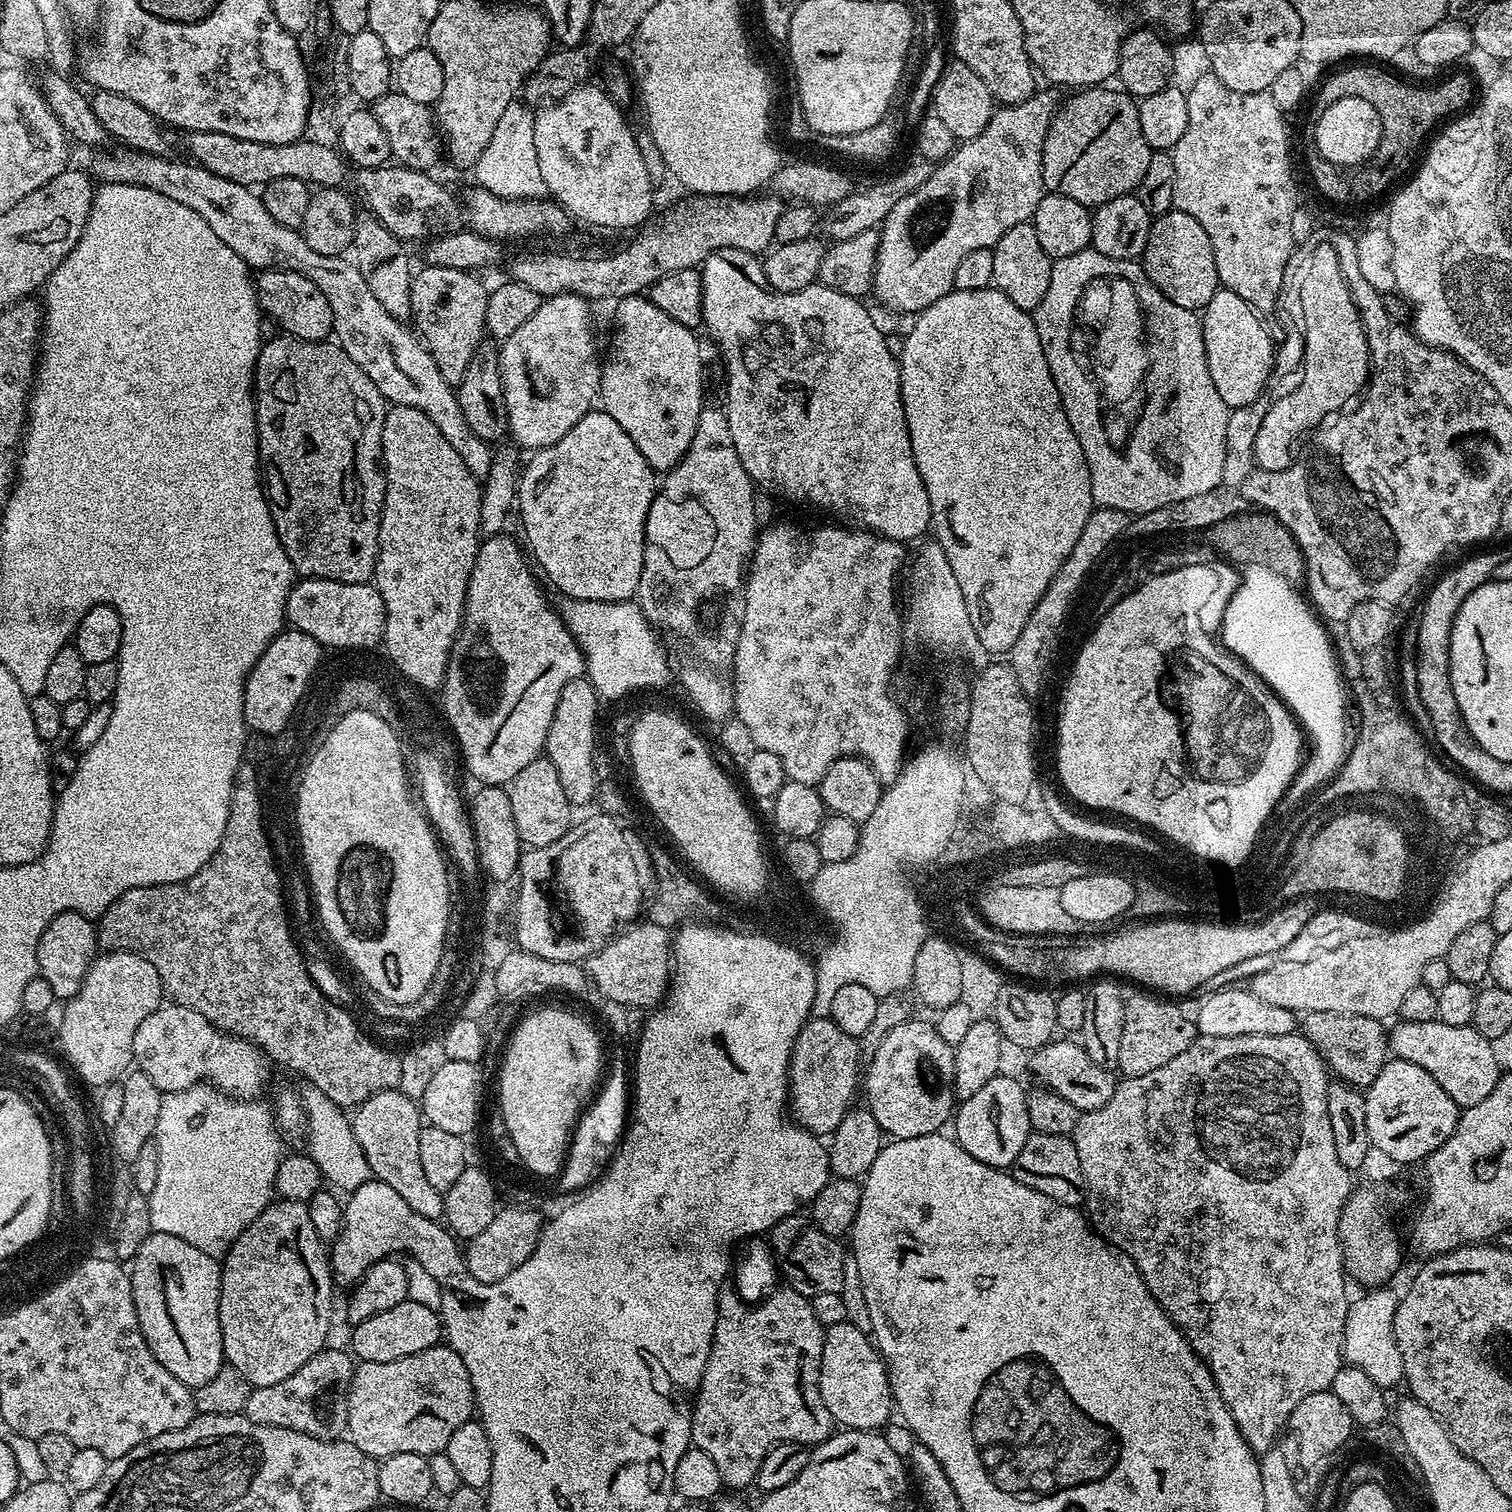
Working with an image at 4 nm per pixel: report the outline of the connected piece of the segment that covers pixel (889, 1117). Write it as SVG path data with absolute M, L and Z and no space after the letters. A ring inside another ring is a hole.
M911 1018L905 1021L904 1024L895 1026L894 1029L890 1030L886 1034L885 1038L882 1039L881 1046L878 1050L875 1050L872 1060L867 1061L866 1071L862 1076L862 1092L868 1095L866 1100L866 1106L874 1114L874 1118L878 1122L881 1133L887 1134L892 1140L905 1140L906 1138L922 1138L923 1136L931 1136L939 1133L940 1128L944 1123L951 1121L954 1116L954 1089L952 1083L954 1082L954 1062L956 1061L956 1053L949 1044L942 1042L942 1037L939 1036L938 1030L936 1029L935 1023L929 1022L928 1024L924 1020L917 1020L917 1018Z

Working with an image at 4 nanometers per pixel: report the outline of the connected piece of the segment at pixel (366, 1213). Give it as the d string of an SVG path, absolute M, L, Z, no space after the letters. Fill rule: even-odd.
M375 1178L369 1179L355 1188L347 1199L348 1204L346 1200L343 1205L344 1225L330 1244L332 1279L337 1285L355 1286L364 1277L366 1270L370 1270L370 1266L400 1254L396 1252L405 1252L408 1258L420 1264L441 1286L450 1282L450 1278L465 1275L466 1256L457 1237L443 1223L415 1213L406 1204L405 1198L386 1183Z

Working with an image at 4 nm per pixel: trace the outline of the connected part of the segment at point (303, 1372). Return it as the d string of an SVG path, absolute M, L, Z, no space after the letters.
M325 1347L310 1362L294 1370L290 1378L282 1378L274 1386L253 1388L242 1415L250 1422L298 1430L319 1440L343 1437L348 1427L348 1387L354 1371L353 1357L344 1352Z

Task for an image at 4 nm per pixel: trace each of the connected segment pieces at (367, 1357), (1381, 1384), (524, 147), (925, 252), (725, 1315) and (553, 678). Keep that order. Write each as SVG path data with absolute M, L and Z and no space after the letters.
M407 1299L398 1302L398 1306L390 1306L390 1310L382 1310L382 1314L366 1318L351 1331L350 1352L357 1361L394 1362L398 1358L406 1358L410 1354L437 1347L442 1340L442 1321L437 1309Z
M1390 1286L1371 1289L1358 1300L1349 1303L1347 1316L1344 1319L1344 1359L1347 1365L1362 1369L1374 1380L1379 1388L1390 1390L1392 1386L1403 1381L1404 1367L1402 1356L1394 1338L1394 1314L1399 1304L1399 1291Z
M520 100L512 101L502 112L498 123L494 126L494 134L473 165L476 176L475 183L492 194L508 199L541 199L546 193L545 179L538 167L538 152L534 145L535 115Z
M1043 90L1033 92L1032 96L1021 104L1009 104L997 107L993 111L986 130L982 130L980 136L975 136L972 140L963 141L947 160L942 160L933 167L930 178L926 178L926 182L922 182L922 186L918 186L918 190L906 194L906 198L902 198L896 203L894 210L890 210L890 214L878 229L880 233L880 245L878 246L876 269L872 275L872 285L870 287L871 295L876 295L878 303L885 304L892 312L912 312L911 314L923 312L925 308L929 308L931 304L938 302L938 298L942 298L946 293L953 291L954 273L958 270L959 264L962 263L962 258L966 258L966 254L971 254L973 250L995 248L998 238L1002 238L1002 234L1006 234L1006 230L1010 230L1010 226L1027 224L1031 221L1038 202L1046 194L1046 189L1042 182L1042 146L1046 138L1048 124L1052 120L1057 107L1058 99L1056 100L1055 94L1052 92L1043 92Z
M787 1286L777 1287L759 1303L745 1303L741 1300L735 1287L721 1287L718 1306L716 1307L716 1325L714 1326L714 1338L710 1346L710 1358L706 1362L706 1370L700 1379L700 1389L696 1392L696 1399L692 1402L692 1444L710 1454L714 1458L714 1466L718 1466L718 1474L725 1485L732 1488L744 1488L753 1483L758 1474L758 1468L762 1466L762 1458L771 1448L778 1444L796 1446L819 1446L832 1435L834 1421L830 1410L826 1410L826 1402L822 1402L820 1393L820 1363L822 1362L822 1346L824 1345L825 1325L818 1322L818 1318L812 1309L809 1297L796 1292Z
M506 535L489 536L480 545L474 562L474 570L470 574L468 596L464 600L462 631L452 641L452 653L448 655L448 668L444 672L444 682L438 692L441 702L444 703L444 716L448 719L449 724L447 724L447 727L454 737L455 743L458 746L460 743L460 752L464 755L464 764L468 767L469 774L474 779L480 780L476 782L484 786L511 785L513 778L522 770L522 766L530 766L530 762L534 762L541 756L545 751L544 743L548 737L550 722L554 722L554 710L558 708L558 698L562 698L562 690L566 690L566 682L579 680L586 672L584 653L581 652L576 639L572 637L572 631L564 624L564 619L561 618L559 611L553 605L552 608L548 605L543 590L536 585L536 580L532 577L531 570L528 569L529 561L526 556L526 561L524 561L519 546Z

